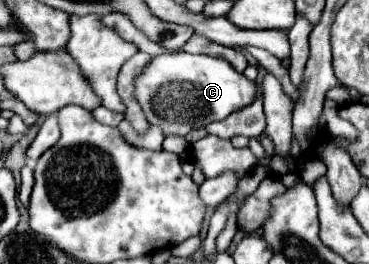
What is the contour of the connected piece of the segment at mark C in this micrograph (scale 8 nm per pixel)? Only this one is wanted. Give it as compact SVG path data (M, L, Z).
M162 53L154 55L142 73L134 79L134 97L140 103L146 121L150 125L162 127L164 137L168 135L180 135L186 137L192 129L206 127L208 123L226 119L232 111L238 111L254 101L256 95L256 83L248 81L242 73L236 73L232 65L226 59L210 57L210 55L190 55L190 53Z

